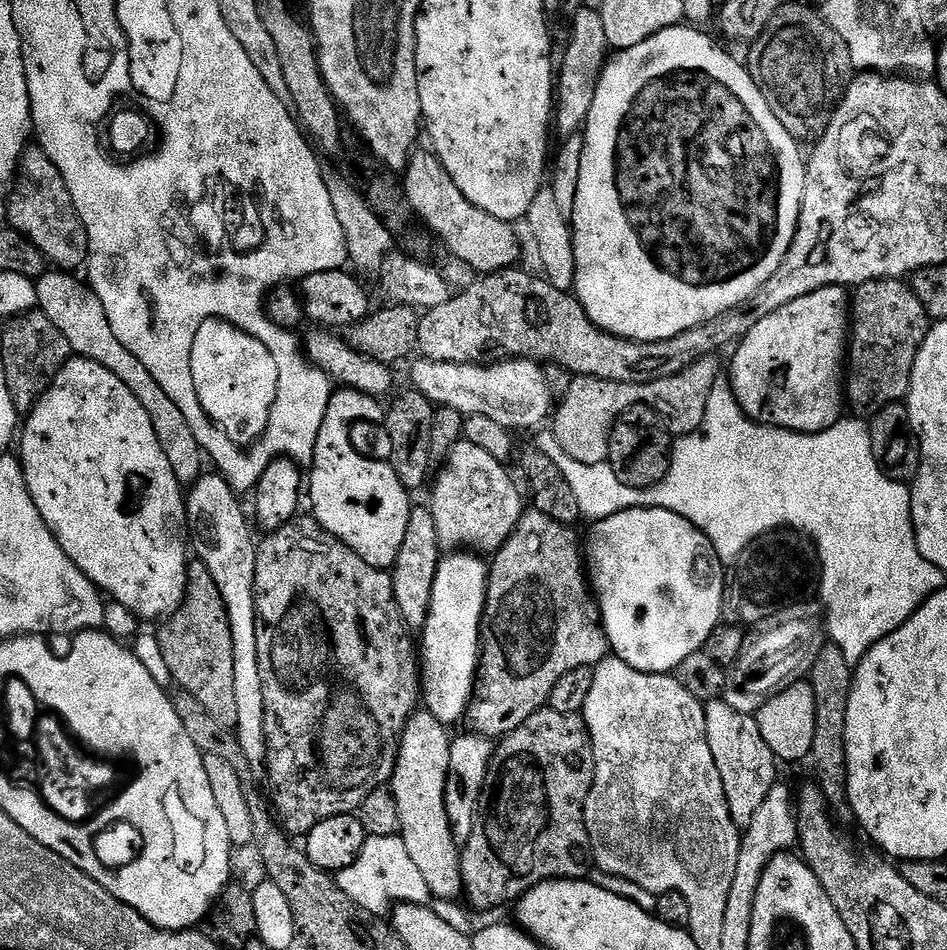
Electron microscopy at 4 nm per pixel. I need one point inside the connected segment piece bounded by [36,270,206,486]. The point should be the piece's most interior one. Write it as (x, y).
(73, 306)

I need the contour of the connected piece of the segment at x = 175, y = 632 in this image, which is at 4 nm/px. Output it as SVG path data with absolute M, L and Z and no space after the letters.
M193 559L188 566L188 588L184 592L184 601L172 616L167 617L168 632L162 634L160 644L166 666L169 667L171 679L185 692L189 692L202 705L210 710L210 714L226 727L235 729L238 722L238 709L234 699L234 642L230 634L230 618L224 605L222 594L218 590L218 582L210 578L210 570L202 561Z

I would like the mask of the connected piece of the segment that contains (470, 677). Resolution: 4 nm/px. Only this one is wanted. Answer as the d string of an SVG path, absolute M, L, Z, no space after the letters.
M460 550L443 557L434 578L432 598L428 602L428 619L423 627L424 648L422 644L422 704L438 722L453 726L465 719L468 703L472 700L472 691L476 685L476 670L480 667L482 651L482 625L484 622L484 603L488 597L489 565L476 554Z

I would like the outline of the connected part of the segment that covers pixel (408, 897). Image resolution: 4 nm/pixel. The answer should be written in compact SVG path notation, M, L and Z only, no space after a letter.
M399 835L368 836L357 860L334 877L338 887L374 916L387 917L390 909L399 903L427 905L430 900L426 878L422 878L418 866L414 866Z

